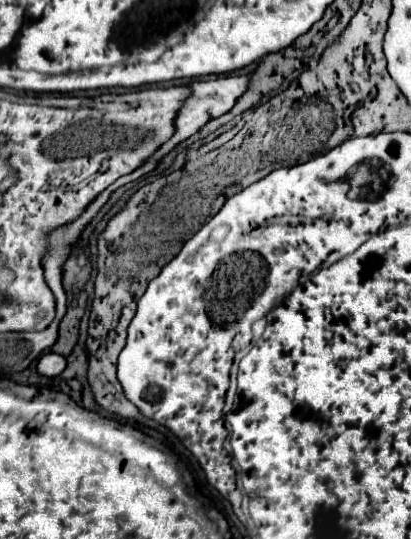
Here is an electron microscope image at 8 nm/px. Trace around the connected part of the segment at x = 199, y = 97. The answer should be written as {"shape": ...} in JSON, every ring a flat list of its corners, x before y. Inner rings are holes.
{"shape":[[243,75,243,77,217,77,217,79,191,81,191,83,187,83,189,95,183,99,183,105,181,105,177,117,173,119,175,133,173,133,173,137,171,137,167,143,163,143,157,151,171,151,177,143,181,143,181,141,187,139,189,135,193,135,193,133,195,133,201,125,205,125,209,119,227,113,227,111,235,105,237,97,241,97,243,91,247,89,247,81,249,81,249,77]]}

